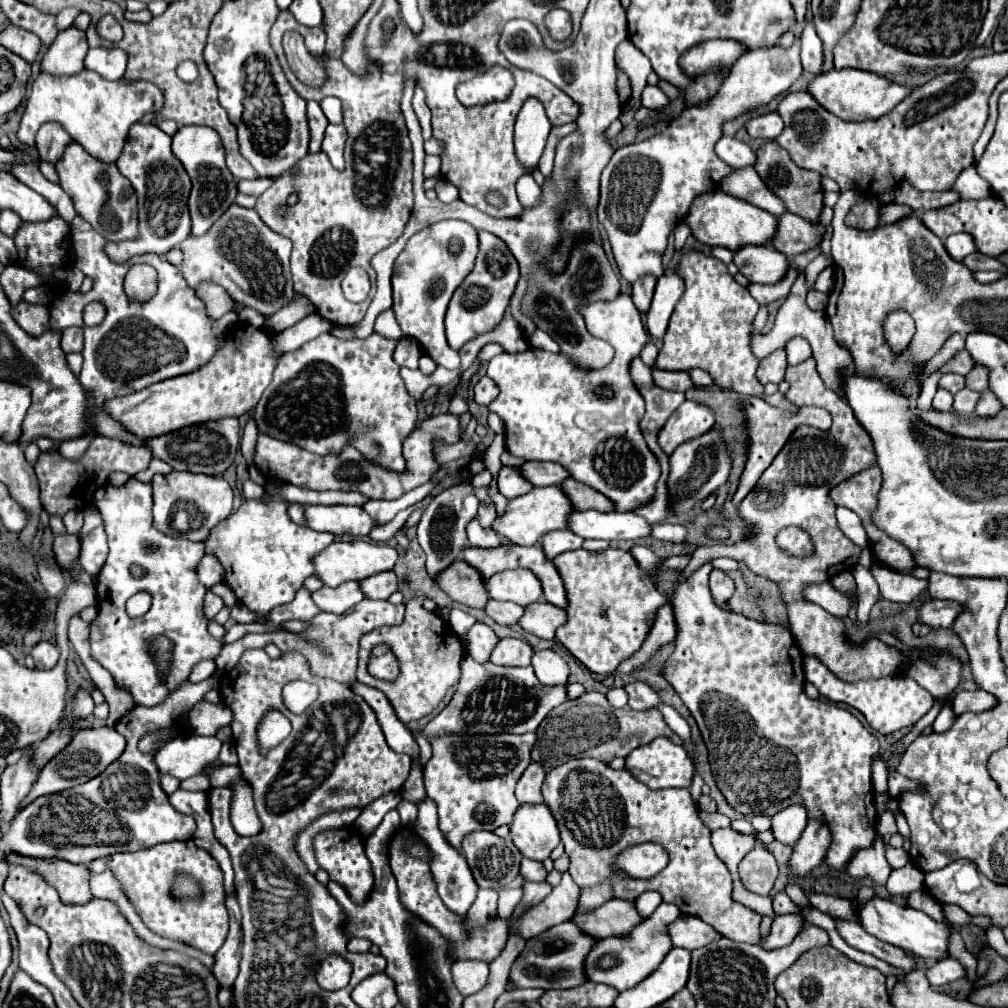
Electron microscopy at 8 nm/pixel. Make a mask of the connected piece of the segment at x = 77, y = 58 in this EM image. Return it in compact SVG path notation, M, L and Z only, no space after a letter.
M75 27L65 29L59 33L57 39L51 43L47 53L41 59L41 71L49 75L73 75L83 71L83 59L87 53L87 39L85 31Z

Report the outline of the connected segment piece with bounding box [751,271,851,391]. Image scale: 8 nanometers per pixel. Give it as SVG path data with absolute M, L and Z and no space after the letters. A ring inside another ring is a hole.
M801 271L799 277L795 279L793 287L791 287L789 297L785 299L785 303L781 305L781 309L779 309L779 313L777 313L777 319L775 319L773 329L771 329L767 335L757 333L757 335L751 337L751 339L753 339L753 341L751 341L751 351L753 351L753 355L755 355L757 359L763 359L763 357L767 357L769 353L773 353L775 349L785 347L785 343L787 343L791 337L797 337L797 335L799 335L799 337L805 337L805 339L811 343L811 347L813 347L813 359L817 361L817 371L821 373L823 381L825 381L833 391L839 391L839 387L841 387L841 385L839 385L839 375L841 375L843 369L851 367L851 355L849 355L847 349L835 345L833 329L831 329L831 323L829 323L825 311L811 311L811 309L807 307L807 303L805 303L807 291L809 291L809 289L807 289L807 277L805 277L805 271Z

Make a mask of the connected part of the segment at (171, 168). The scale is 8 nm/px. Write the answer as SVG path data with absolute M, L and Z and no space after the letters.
M135 123L129 129L121 157L117 159L117 169L125 175L137 197L139 197L139 233L141 239L125 241L123 245L105 245L105 253L113 263L127 263L129 257L143 253L167 253L173 247L179 247L181 241L189 237L191 221L187 209L187 197L191 191L191 181L185 177L183 165L171 151L171 137L155 125Z

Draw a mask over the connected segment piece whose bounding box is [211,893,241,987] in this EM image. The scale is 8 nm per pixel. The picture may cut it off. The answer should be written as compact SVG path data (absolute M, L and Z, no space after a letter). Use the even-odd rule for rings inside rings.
M231 893L227 895L227 909L231 915L231 927L229 935L215 955L215 965L213 965L213 975L223 987L231 987L237 973L239 973L239 961L241 961L241 909L237 903L237 897Z

